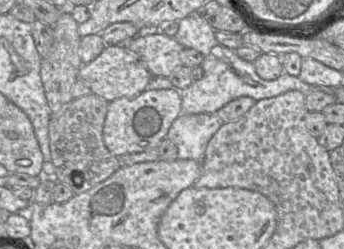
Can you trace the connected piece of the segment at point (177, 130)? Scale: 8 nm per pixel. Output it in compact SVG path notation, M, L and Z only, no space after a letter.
M216 113L179 115L171 124L166 138L176 145L178 159L202 161L208 142L222 124Z

